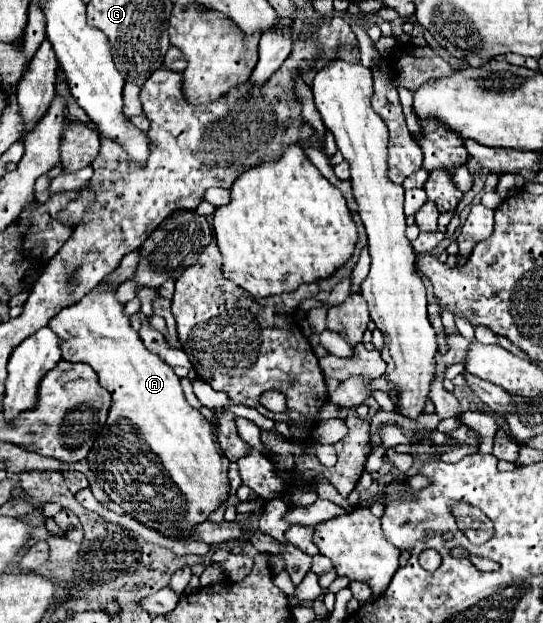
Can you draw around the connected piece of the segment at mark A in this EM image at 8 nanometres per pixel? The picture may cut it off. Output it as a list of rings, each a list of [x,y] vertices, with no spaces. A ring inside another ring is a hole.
[[[105,281],[73,307],[61,309],[49,321],[49,327],[59,337],[63,359],[91,365],[99,377],[99,383],[113,397],[107,423],[87,455],[89,469],[97,475],[103,491],[113,503],[117,503],[141,525],[155,529],[169,539],[191,539],[191,531],[199,523],[207,521],[207,517],[227,501],[231,489],[227,477],[229,459],[219,447],[215,425],[187,403],[179,377],[173,373],[173,369],[161,357],[145,349],[137,331],[133,331],[129,325],[129,317],[123,313],[123,305],[115,299],[115,289]],[[165,485],[167,499],[155,499],[155,495],[161,493]]]

